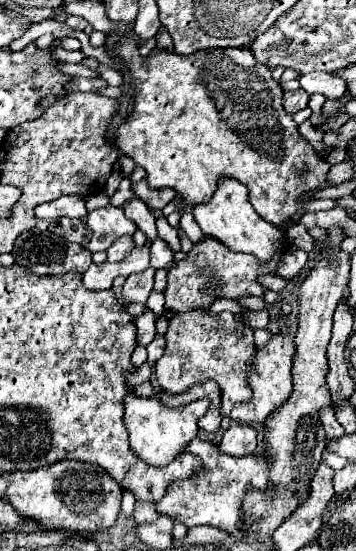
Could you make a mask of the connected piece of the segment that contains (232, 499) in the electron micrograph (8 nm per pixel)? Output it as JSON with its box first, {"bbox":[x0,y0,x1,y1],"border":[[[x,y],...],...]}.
{"bbox":[157,438,269,532],"border":[[[193,438],[187,446],[191,454],[197,454],[203,460],[199,474],[193,474],[189,480],[177,480],[167,488],[167,494],[157,502],[157,510],[183,522],[185,526],[217,526],[227,532],[237,532],[245,526],[245,512],[241,510],[245,494],[249,488],[267,490],[269,486],[269,458],[267,456],[229,456],[223,454],[215,444]]]}

